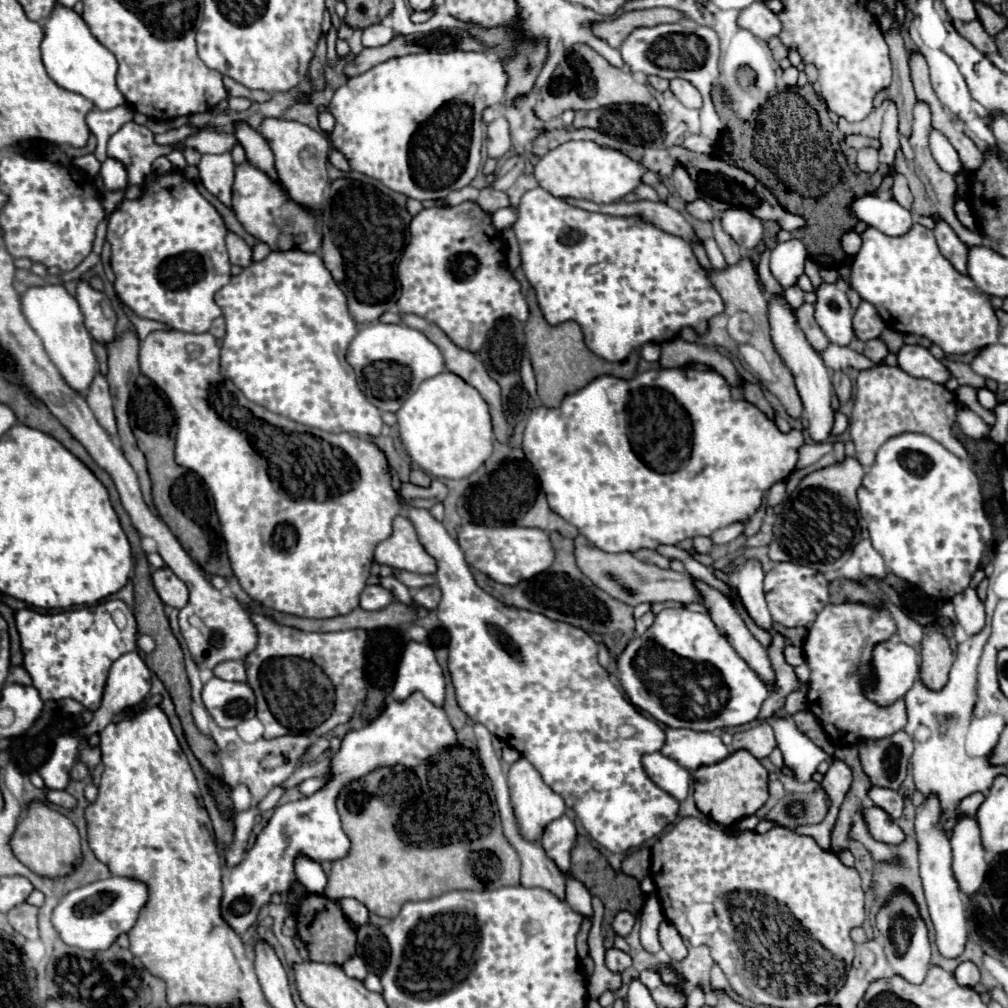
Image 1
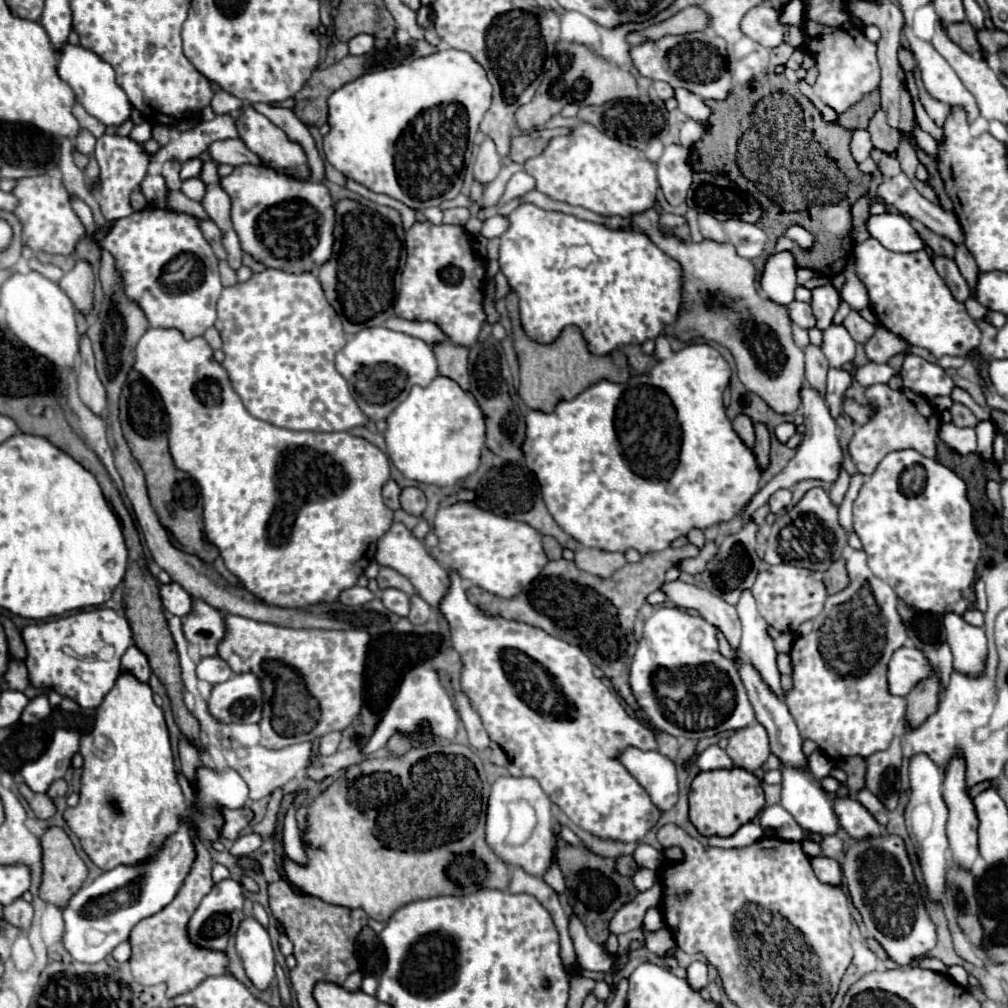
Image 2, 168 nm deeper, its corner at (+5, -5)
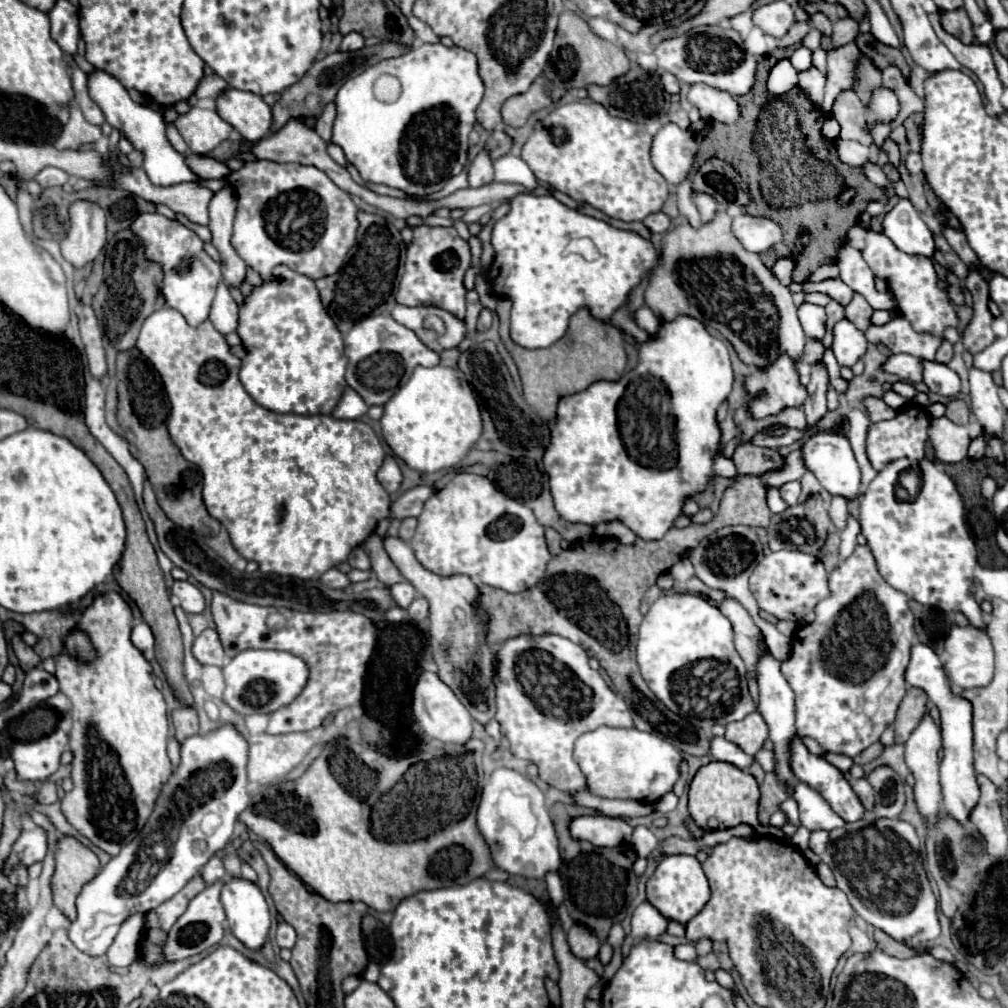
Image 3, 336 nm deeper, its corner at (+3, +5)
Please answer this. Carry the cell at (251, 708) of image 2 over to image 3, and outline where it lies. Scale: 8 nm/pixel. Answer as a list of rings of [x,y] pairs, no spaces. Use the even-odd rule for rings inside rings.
[[[247,649],[233,657],[229,665],[223,667],[225,691],[223,701],[241,715],[253,713],[273,713],[279,707],[291,703],[307,683],[305,663],[287,651],[267,651],[267,649]]]

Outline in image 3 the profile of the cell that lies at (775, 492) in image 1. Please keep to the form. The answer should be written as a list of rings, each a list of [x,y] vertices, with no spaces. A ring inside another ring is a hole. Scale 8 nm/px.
[[[791,481],[791,483],[781,485],[779,491],[781,491],[781,497],[783,497],[785,503],[795,505],[797,499],[799,499],[799,493],[801,493],[801,485],[799,485],[799,481]]]

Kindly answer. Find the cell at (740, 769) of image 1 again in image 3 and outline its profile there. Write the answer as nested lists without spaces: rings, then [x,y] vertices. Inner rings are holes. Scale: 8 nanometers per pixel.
[[[711,761],[711,763],[703,765],[691,781],[691,787],[689,787],[689,815],[705,831],[729,829],[729,827],[735,827],[735,825],[751,825],[759,835],[777,837],[777,839],[783,839],[785,843],[791,844],[790,838],[780,828],[772,827],[772,830],[771,828],[759,828],[761,826],[758,821],[758,807],[759,785],[757,785],[755,777],[751,773],[745,773],[737,767],[733,767],[731,763]]]

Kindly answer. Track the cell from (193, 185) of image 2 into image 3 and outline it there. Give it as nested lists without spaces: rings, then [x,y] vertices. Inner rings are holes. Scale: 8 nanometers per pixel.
[[[245,161],[241,169],[231,171],[225,181],[237,195],[237,215],[231,243],[241,259],[253,267],[263,279],[271,277],[273,267],[287,265],[297,273],[319,279],[333,275],[343,265],[347,251],[355,243],[357,233],[357,207],[351,195],[339,189],[323,171],[297,163],[275,163],[275,161]]]

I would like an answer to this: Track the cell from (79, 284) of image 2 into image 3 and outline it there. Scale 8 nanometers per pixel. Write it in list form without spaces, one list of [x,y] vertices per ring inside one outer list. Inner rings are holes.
[[[75,201],[69,209],[69,227],[61,239],[63,257],[83,269],[91,263],[105,245],[105,213],[89,201]]]

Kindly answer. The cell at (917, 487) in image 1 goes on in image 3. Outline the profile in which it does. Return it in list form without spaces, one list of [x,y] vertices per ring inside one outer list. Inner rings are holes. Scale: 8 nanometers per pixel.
[[[895,459],[893,463],[887,463],[885,469],[881,469],[865,487],[865,493],[859,501],[859,511],[861,533],[867,539],[867,547],[877,561],[881,577],[891,587],[903,591],[909,599],[915,599],[923,605],[931,605],[947,613],[961,611],[967,615],[971,625],[985,627],[981,621],[981,607],[973,597],[973,569],[977,565],[977,547],[965,521],[965,505],[961,493],[957,491],[957,483],[945,473],[939,461],[921,459],[913,463],[911,459]],[[905,471],[917,479],[917,485],[911,489],[901,483]]]

